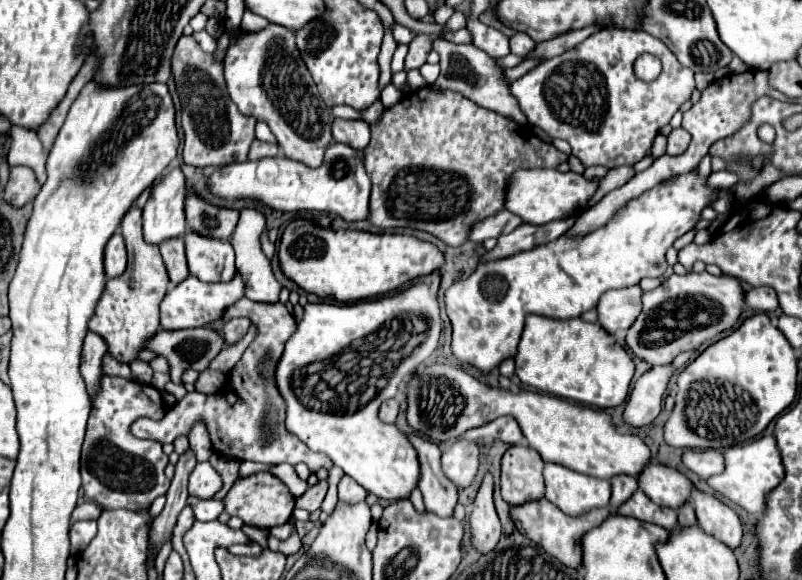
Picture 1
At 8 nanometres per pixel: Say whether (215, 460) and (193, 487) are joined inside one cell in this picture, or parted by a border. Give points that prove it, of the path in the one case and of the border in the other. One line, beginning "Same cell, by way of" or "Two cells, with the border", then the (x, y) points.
Two cells, with the border (209, 461), (209, 463), (214, 467), (214, 470), (217, 470), (218, 474), (220, 474), (223, 482), (222, 489), (214, 496), (214, 499)

